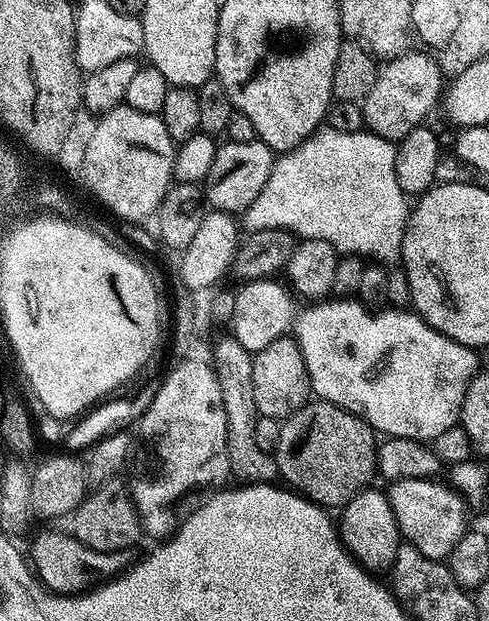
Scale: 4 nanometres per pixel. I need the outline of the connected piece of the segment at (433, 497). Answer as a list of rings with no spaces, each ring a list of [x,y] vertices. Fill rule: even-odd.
[[[402,477],[399,481],[389,482],[388,496],[403,542],[416,547],[420,555],[428,555],[428,559],[446,561],[456,543],[460,543],[460,539],[468,532],[468,502],[453,485],[438,480],[434,477]]]

